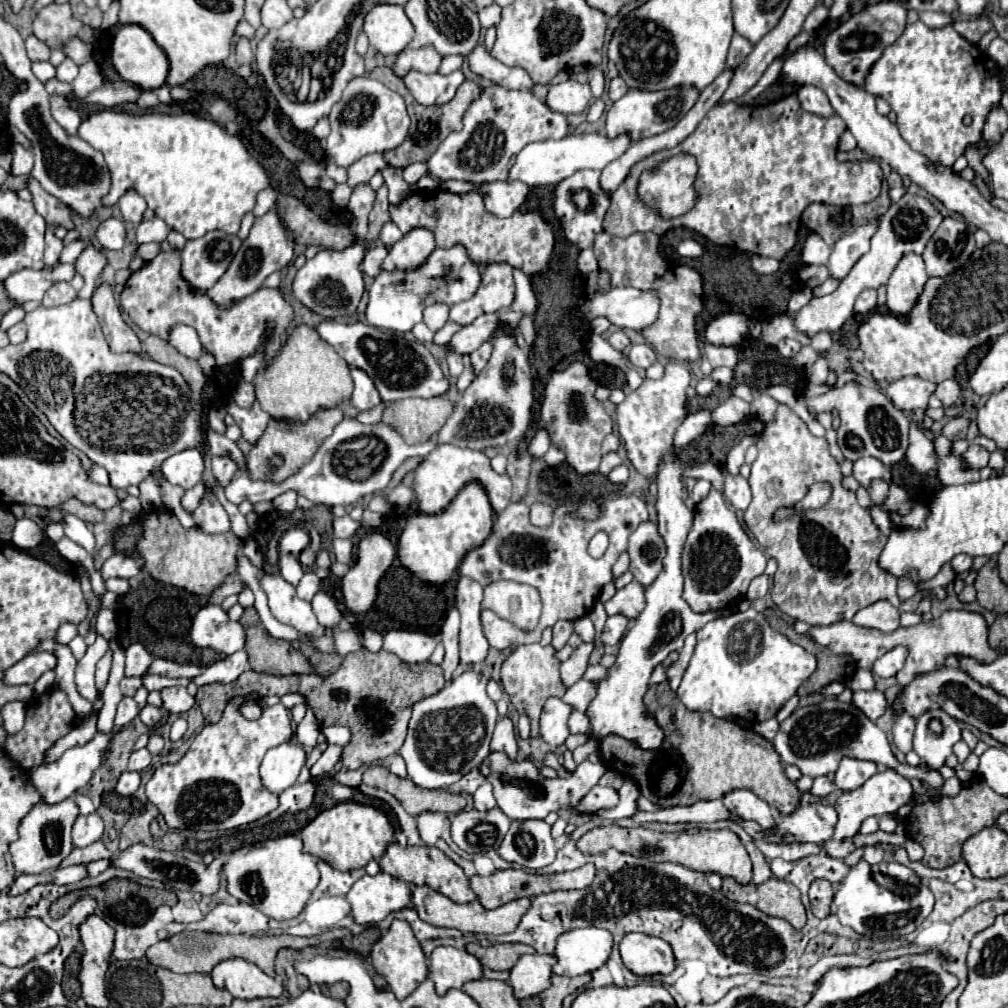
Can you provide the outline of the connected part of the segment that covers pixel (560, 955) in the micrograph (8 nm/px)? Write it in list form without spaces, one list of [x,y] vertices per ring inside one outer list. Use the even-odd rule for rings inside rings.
[[[577,928],[563,932],[557,938],[555,958],[557,964],[553,966],[553,974],[559,976],[581,976],[591,974],[593,970],[601,968],[613,946],[611,932],[603,928]]]

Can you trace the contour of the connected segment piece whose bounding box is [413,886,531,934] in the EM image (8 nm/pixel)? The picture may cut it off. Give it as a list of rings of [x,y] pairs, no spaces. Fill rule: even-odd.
[[[417,886],[413,892],[413,904],[415,904],[415,910],[419,912],[421,920],[425,920],[433,926],[457,928],[461,932],[475,932],[475,934],[509,934],[519,926],[523,914],[529,910],[531,898],[519,898],[519,900],[507,902],[495,910],[487,910],[477,900],[469,902],[469,904],[457,904],[429,886]]]

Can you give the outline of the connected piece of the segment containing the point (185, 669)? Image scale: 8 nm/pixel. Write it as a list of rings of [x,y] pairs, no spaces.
[[[155,658],[145,674],[161,674],[161,676],[167,676],[167,678],[193,678],[199,672],[201,672],[201,668],[193,666],[193,664],[177,664],[177,662],[171,662],[171,660]]]

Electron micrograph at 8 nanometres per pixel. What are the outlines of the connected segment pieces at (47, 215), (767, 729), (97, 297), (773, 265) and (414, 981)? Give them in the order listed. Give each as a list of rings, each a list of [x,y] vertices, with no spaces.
[[[29,180],[29,190],[33,194],[33,204],[35,204],[37,212],[47,220],[47,224],[63,226],[65,230],[75,228],[73,218],[71,218],[71,210],[67,204],[63,204],[61,200],[57,200],[49,192],[45,192],[41,188],[41,184],[35,184],[35,180]]]
[[[771,718],[771,720],[765,720],[765,722],[755,724],[755,732],[761,734],[763,738],[767,738],[767,740],[773,740],[775,734],[777,734],[777,730],[779,730],[779,722],[777,722],[777,718]]]
[[[109,284],[99,286],[95,290],[91,302],[93,302],[93,310],[99,318],[99,324],[103,328],[103,334],[105,334],[105,340],[107,340],[111,352],[141,354],[143,352],[141,342],[135,336],[135,332],[123,322],[119,304],[113,298],[113,288]]]
[[[753,256],[751,266],[759,274],[775,274],[779,270],[779,262],[775,258],[763,258],[763,256]]]
[[[393,920],[389,932],[385,936],[381,936],[373,948],[371,948],[371,962],[373,962],[373,968],[377,974],[381,974],[389,988],[395,992],[395,996],[399,1000],[407,998],[425,978],[427,978],[427,958],[411,930],[411,926],[405,922],[405,920]]]

